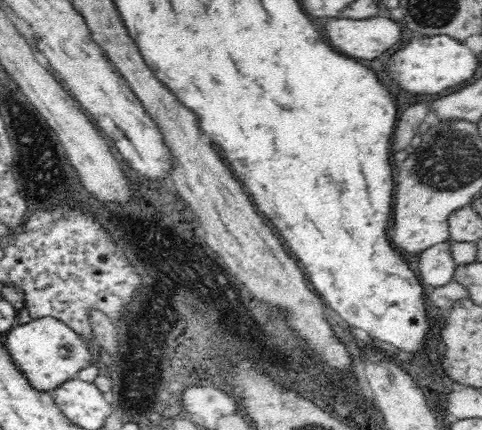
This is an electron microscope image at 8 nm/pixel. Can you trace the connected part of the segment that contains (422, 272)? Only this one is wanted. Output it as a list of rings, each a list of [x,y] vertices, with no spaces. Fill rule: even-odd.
[[[450,241],[435,244],[419,254],[417,274],[423,286],[438,288],[453,280],[457,264],[450,255]]]

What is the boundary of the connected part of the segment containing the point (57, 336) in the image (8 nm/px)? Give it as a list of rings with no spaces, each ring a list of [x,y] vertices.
[[[52,317],[31,320],[24,325],[16,324],[8,331],[4,349],[14,361],[16,369],[28,379],[30,387],[42,393],[52,392],[67,380],[75,378],[77,372],[92,358],[90,349],[76,331]]]

